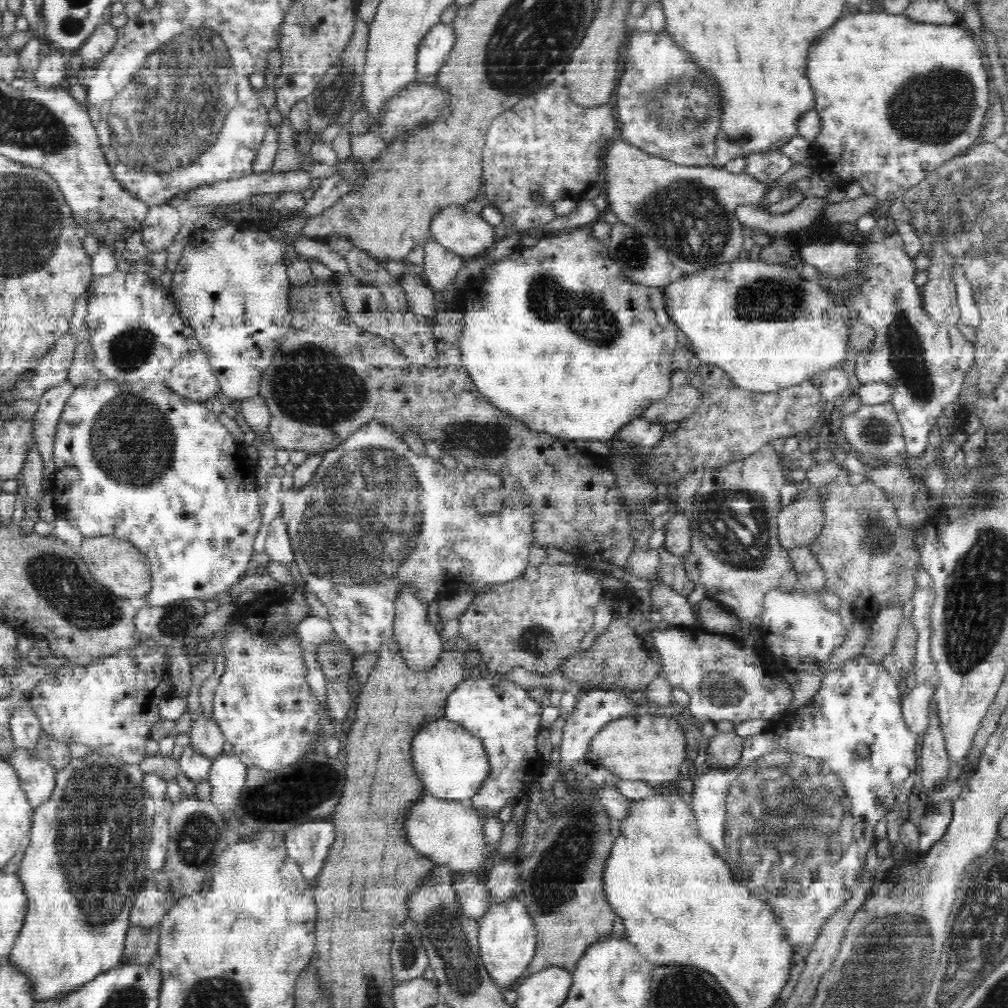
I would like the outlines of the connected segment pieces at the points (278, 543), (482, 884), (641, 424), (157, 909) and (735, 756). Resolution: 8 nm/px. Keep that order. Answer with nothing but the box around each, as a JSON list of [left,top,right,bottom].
[[265,514,292,566],[455,873,498,919],[615,416,667,447],[131,878,168,927],[706,733,745,769]]

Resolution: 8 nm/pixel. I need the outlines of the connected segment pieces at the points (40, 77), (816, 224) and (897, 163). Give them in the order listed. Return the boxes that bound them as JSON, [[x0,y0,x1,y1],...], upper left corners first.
[[35,46,67,88],[780,197,870,250],[808,9,992,200]]

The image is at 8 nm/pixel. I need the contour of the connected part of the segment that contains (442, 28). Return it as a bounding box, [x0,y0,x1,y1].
[416,20,456,77]

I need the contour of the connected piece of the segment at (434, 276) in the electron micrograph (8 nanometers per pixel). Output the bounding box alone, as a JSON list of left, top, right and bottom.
[423,238,465,292]

